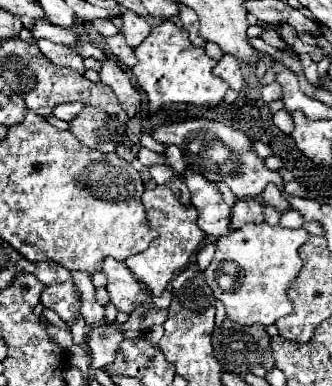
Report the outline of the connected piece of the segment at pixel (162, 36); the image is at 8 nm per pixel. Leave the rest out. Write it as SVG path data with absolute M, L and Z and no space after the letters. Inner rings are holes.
M162 21L160 25L156 25L150 35L134 49L134 55L138 57L138 65L132 67L132 75L146 91L152 113L170 103L214 107L224 99L224 93L228 91L228 85L224 85L220 77L212 75L216 61L210 59L202 47L194 47L188 41L186 29L174 25L172 21Z

